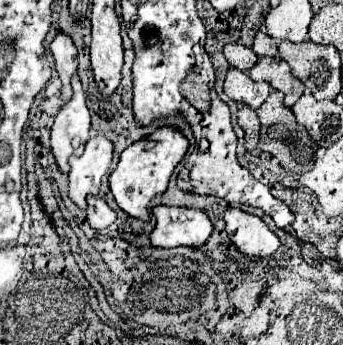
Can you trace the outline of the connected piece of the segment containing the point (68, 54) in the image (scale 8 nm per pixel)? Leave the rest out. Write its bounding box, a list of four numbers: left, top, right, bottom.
[49,31,77,101]

